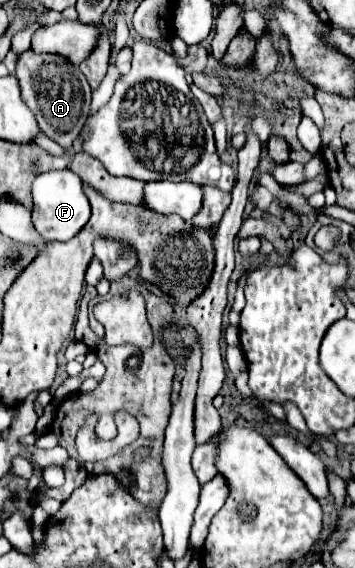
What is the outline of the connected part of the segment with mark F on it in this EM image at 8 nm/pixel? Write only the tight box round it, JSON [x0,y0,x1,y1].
[32,168,90,240]

